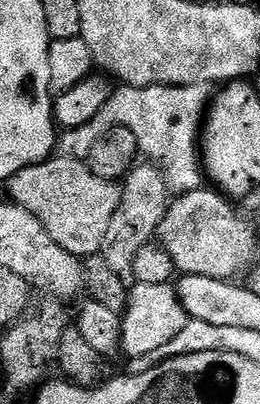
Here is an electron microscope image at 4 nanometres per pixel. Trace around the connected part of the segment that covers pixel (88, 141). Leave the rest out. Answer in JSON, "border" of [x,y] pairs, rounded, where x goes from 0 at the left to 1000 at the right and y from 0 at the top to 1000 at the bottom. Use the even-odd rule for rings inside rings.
{"border":[[[462,210],[435,218],[423,245],[377,285],[362,285],[315,314],[246,319],[227,332],[212,376],[238,389],[335,401],[362,351],[423,314],[485,314],[515,344],[531,344],[542,381],[581,406],[608,411],[665,480],[727,478],[788,455],[792,431],[777,416],[777,369],[762,351],[808,257],[796,210],[581,210],[515,215]]]}

